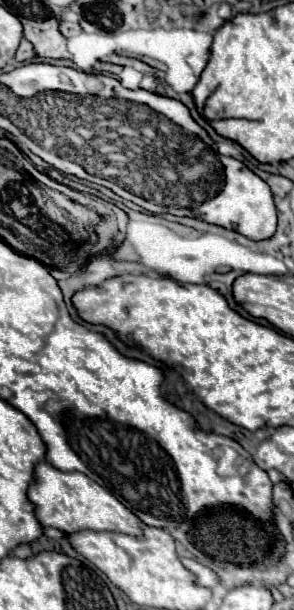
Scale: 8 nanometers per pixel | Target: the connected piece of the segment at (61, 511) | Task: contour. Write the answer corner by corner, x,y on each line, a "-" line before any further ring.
40,462
36,466
36,480
28,490
28,498
36,504
36,516
44,526
54,526
66,534
74,534
74,532
82,532
82,530
94,530
94,532
122,532
122,534
128,534
134,538
142,538
142,528
146,526
132,510
128,510
106,488
102,488
100,484
90,480
86,474
62,472
48,462

